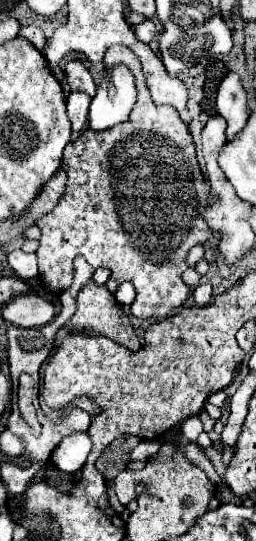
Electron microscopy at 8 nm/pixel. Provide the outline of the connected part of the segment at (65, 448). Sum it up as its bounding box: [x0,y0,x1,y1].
[51,432,93,474]

